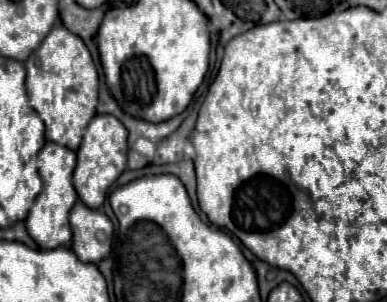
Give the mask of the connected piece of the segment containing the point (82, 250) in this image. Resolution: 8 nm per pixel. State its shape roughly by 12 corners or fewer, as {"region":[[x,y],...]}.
{"region":[[71,209],[79,261],[111,255],[113,223],[97,209]]}

